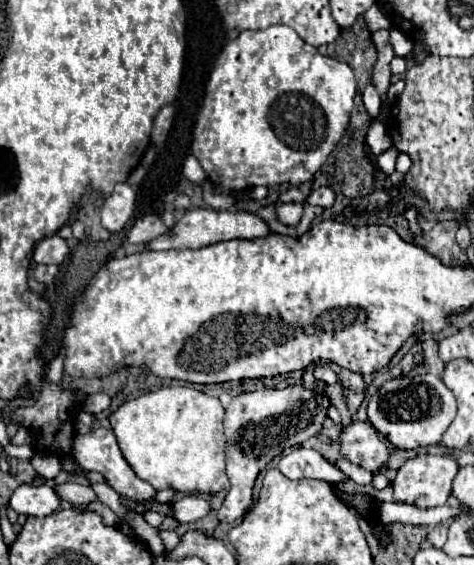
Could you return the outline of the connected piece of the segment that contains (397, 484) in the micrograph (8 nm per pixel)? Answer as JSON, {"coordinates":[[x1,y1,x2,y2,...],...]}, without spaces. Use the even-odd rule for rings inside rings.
{"coordinates":[[417,454,409,458,399,470,395,480,391,482,393,486,393,496,397,502,411,504,415,508,435,508,443,506,447,498,451,496,451,484,457,476,457,462,451,456,435,456,435,454]]}

